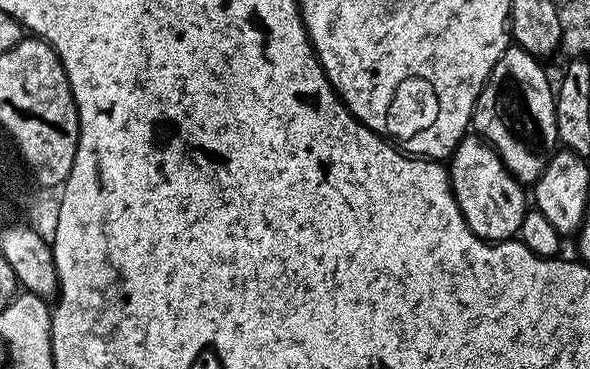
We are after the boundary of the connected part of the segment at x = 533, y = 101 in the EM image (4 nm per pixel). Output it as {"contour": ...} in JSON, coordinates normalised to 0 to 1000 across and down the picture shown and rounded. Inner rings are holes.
{"contour":[[[873,119],[863,122],[837,173],[824,228],[800,301],[798,339],[805,360],[819,374],[829,396],[841,404],[841,420],[854,436],[854,453],[864,463],[883,499],[907,499],[919,477],[925,444],[946,404],[946,347],[942,344],[942,260],[937,225],[929,225],[929,201],[920,190],[917,160],[893,146]]]}

